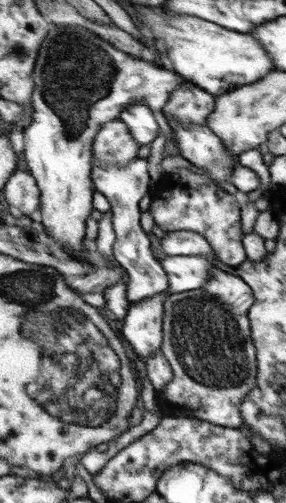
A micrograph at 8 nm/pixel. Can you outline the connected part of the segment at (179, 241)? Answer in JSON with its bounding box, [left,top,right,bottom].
[160,230,214,258]

